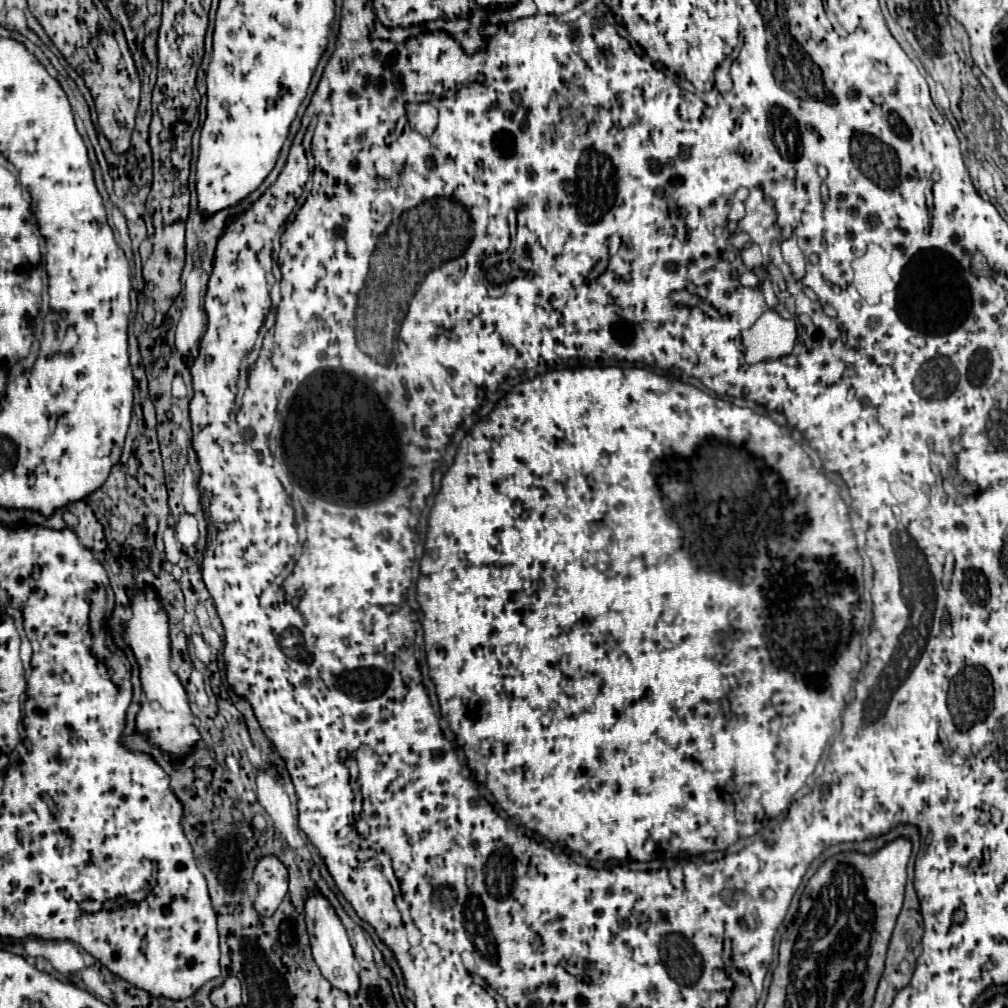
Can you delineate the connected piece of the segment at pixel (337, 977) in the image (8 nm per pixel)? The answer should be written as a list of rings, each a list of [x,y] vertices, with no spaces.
[[[309,890],[307,900],[305,900],[305,924],[307,924],[307,934],[311,940],[311,950],[313,958],[321,970],[321,974],[339,990],[355,996],[359,988],[359,976],[355,970],[355,958],[353,958],[353,948],[349,944],[345,926],[341,918],[337,916],[335,908],[331,902],[319,892],[319,890]]]

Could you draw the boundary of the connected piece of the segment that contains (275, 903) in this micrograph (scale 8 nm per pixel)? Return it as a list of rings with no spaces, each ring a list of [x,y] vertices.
[[[265,856],[255,866],[253,880],[259,886],[255,910],[261,916],[273,916],[287,894],[287,868],[279,862],[277,856]]]

